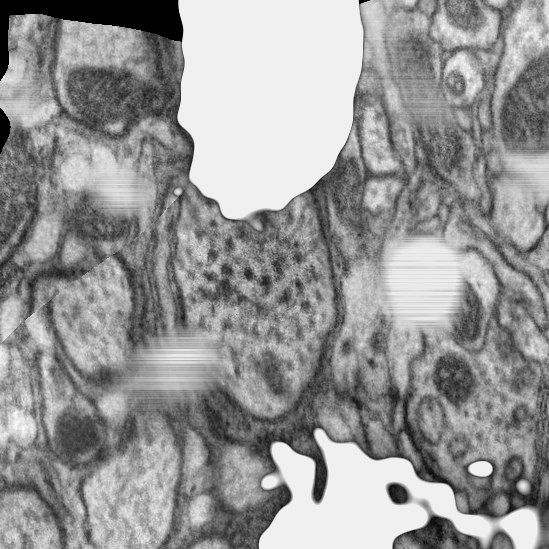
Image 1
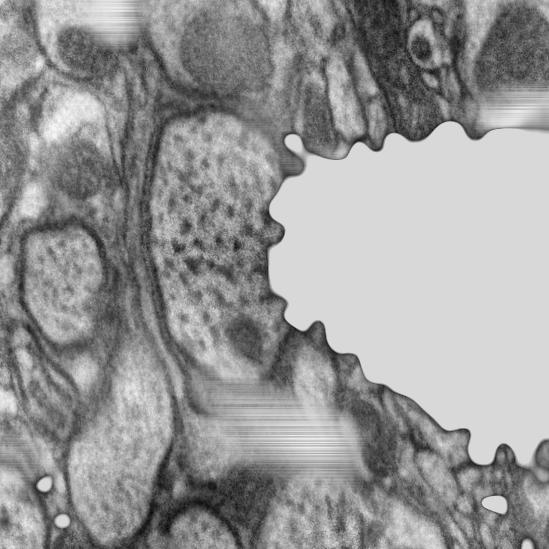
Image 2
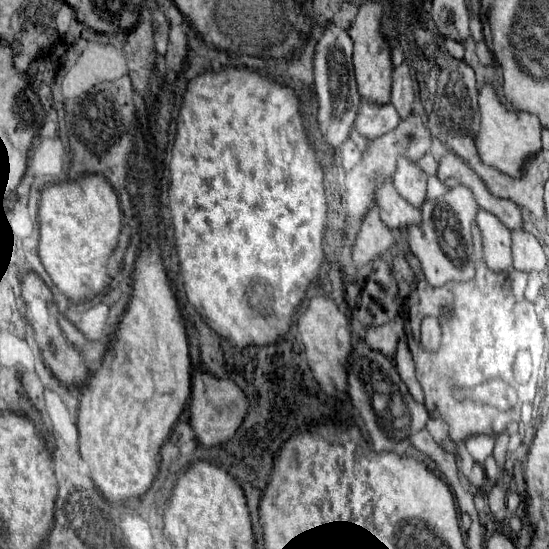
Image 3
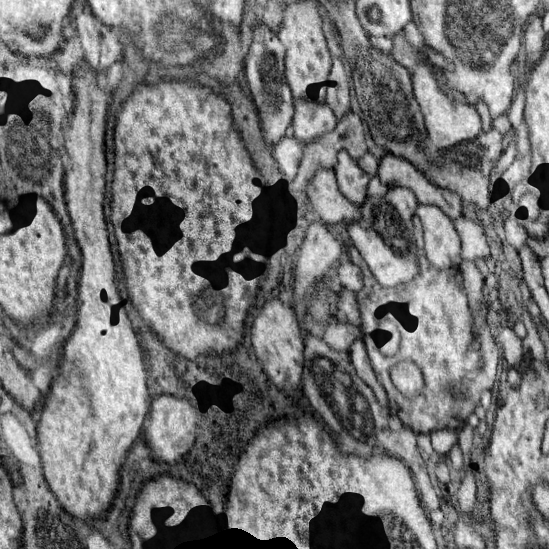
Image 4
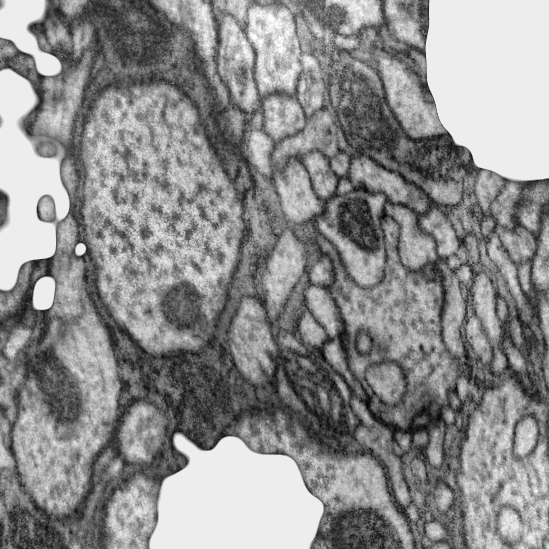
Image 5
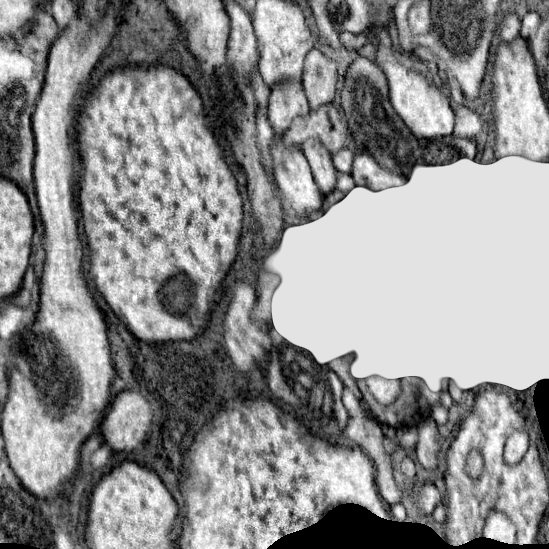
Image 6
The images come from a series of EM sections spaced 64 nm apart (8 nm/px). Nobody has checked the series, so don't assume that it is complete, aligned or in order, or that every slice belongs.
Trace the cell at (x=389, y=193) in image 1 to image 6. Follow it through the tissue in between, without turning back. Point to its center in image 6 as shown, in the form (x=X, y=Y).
(x=288, y=101)

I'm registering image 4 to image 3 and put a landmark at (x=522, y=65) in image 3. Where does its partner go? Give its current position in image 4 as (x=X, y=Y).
(x=454, y=58)

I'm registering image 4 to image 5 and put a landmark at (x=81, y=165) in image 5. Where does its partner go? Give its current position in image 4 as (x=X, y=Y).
(x=109, y=161)

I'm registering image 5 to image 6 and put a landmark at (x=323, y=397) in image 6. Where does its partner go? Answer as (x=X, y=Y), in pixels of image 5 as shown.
(x=331, y=401)

